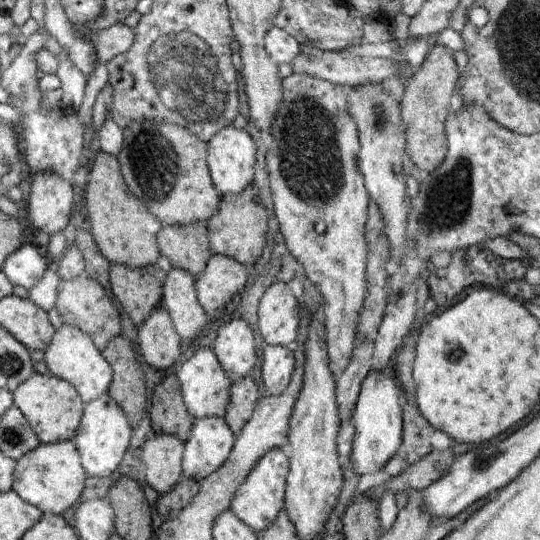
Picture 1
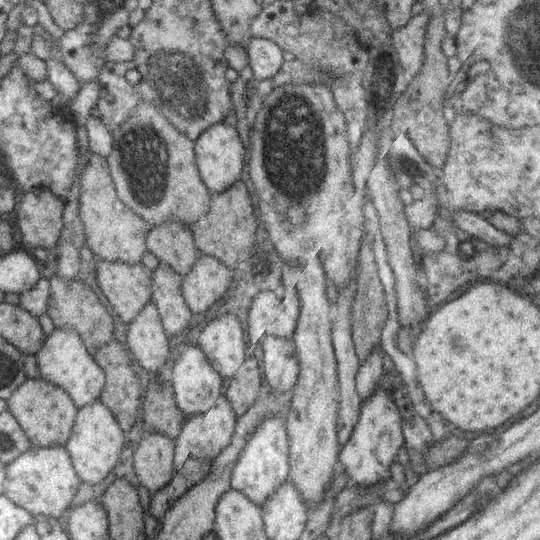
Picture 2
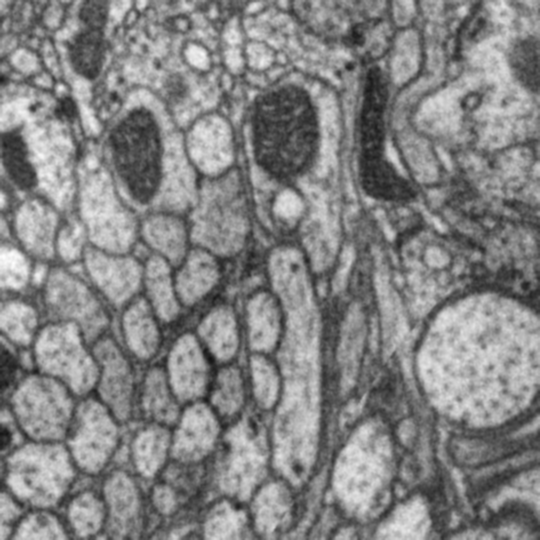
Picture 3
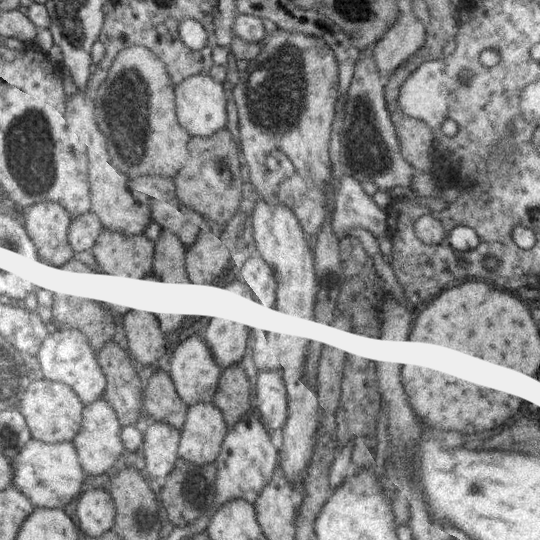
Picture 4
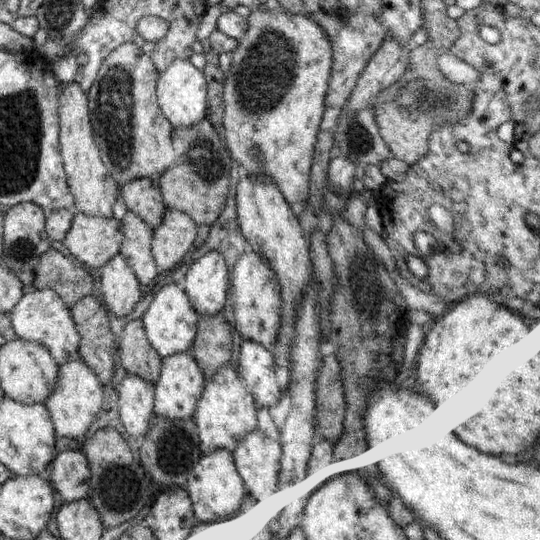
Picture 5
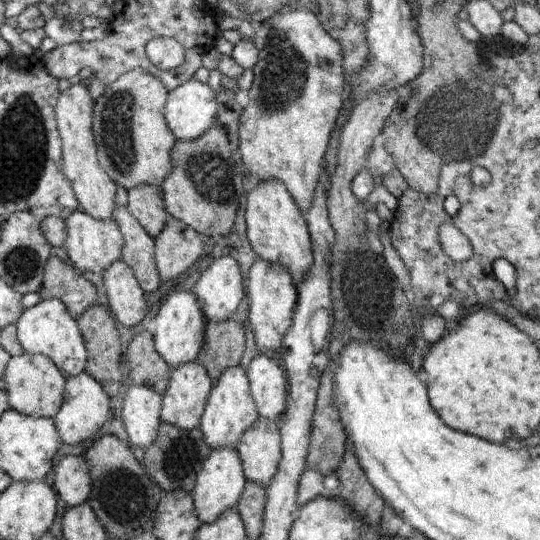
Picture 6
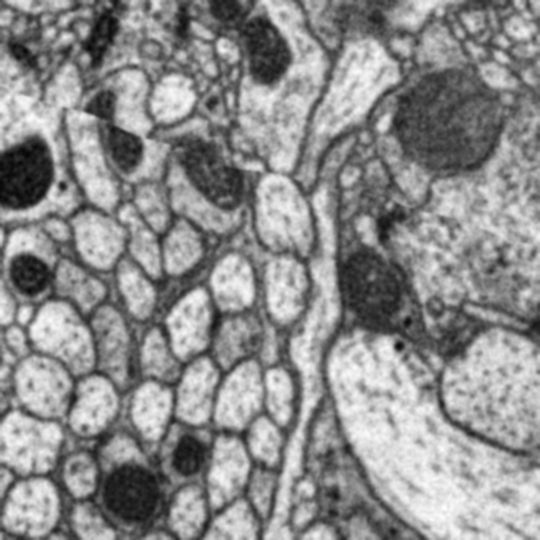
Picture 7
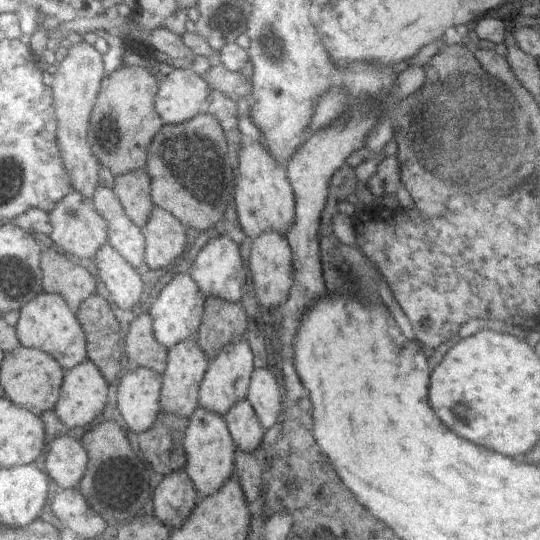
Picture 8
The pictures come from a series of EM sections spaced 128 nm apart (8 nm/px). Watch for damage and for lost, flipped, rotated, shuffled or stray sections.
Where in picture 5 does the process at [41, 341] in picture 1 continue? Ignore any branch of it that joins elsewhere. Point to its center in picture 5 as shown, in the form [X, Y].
[0, 290]

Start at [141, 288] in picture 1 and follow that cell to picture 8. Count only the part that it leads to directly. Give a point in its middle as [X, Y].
[77, 228]

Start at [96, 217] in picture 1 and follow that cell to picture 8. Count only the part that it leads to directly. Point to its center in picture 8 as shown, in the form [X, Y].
[76, 86]

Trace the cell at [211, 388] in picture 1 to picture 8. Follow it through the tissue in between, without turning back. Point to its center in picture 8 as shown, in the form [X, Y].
[177, 316]

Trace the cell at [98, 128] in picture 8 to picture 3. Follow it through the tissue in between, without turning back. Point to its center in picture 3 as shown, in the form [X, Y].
[147, 153]

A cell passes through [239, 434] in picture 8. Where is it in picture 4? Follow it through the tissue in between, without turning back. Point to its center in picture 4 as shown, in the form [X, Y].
[276, 513]

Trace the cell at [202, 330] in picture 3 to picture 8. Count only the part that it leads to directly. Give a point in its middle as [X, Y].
[219, 271]

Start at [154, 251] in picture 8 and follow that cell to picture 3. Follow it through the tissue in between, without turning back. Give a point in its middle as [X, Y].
[199, 278]

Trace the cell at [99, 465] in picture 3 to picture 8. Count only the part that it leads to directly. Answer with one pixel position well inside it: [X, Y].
[84, 392]

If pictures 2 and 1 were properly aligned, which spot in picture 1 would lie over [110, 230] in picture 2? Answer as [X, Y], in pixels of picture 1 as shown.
[116, 221]

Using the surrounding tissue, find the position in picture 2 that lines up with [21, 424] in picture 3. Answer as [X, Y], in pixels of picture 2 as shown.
[20, 425]

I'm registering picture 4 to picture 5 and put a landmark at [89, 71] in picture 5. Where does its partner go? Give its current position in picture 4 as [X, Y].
[94, 64]

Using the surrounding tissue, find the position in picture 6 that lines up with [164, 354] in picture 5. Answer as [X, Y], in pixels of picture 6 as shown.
[176, 373]

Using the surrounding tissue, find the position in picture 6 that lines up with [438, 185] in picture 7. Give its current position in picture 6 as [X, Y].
[450, 189]

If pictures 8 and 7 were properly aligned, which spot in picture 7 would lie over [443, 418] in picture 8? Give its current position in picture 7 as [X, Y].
[455, 422]

